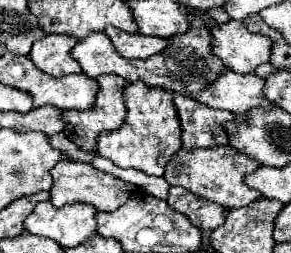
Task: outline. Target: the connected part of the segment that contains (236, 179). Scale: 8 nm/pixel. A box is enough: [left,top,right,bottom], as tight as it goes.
[164,146,264,208]

